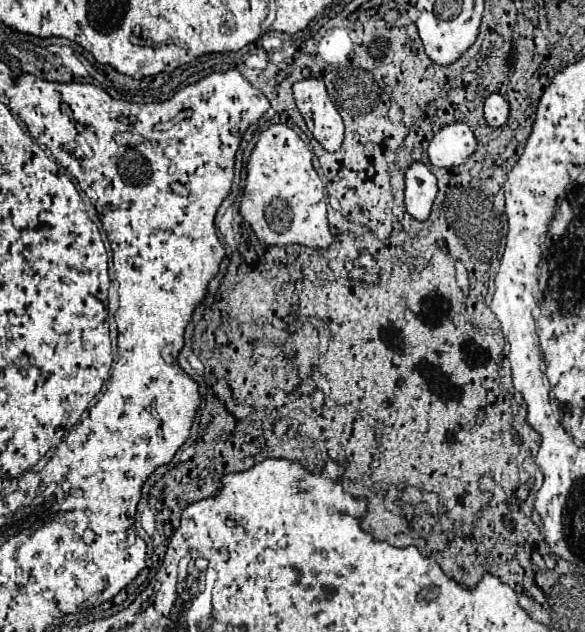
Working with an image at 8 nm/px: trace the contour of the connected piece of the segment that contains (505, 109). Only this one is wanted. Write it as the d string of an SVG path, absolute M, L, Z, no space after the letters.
M492 93L484 103L484 117L490 127L502 127L510 115L510 105L500 93Z

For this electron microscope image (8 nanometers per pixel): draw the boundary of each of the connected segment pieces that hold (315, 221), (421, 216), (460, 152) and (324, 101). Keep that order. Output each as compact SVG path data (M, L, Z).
M272 125L260 135L248 159L240 213L256 237L268 245L298 243L314 249L328 249L334 241L326 219L324 183L312 167L308 145L288 125Z
M412 163L412 167L406 171L406 211L416 221L426 221L432 211L436 193L438 185L434 173L422 163Z
M464 123L442 127L430 141L428 155L434 167L458 167L476 151L476 137Z
M304 79L294 85L294 99L314 139L326 151L338 151L344 139L344 123L320 79Z

